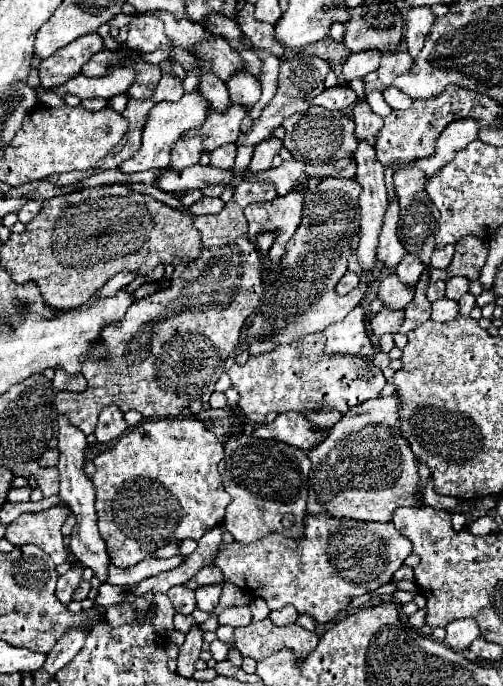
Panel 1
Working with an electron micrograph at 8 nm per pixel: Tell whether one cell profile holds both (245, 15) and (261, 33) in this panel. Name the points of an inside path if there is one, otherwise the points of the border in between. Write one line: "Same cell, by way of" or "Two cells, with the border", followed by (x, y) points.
Same cell, by way of (255, 24)

